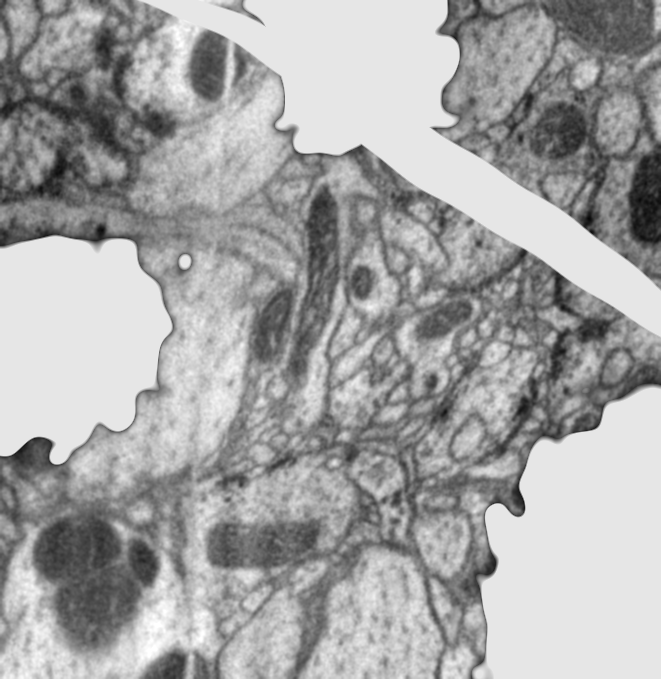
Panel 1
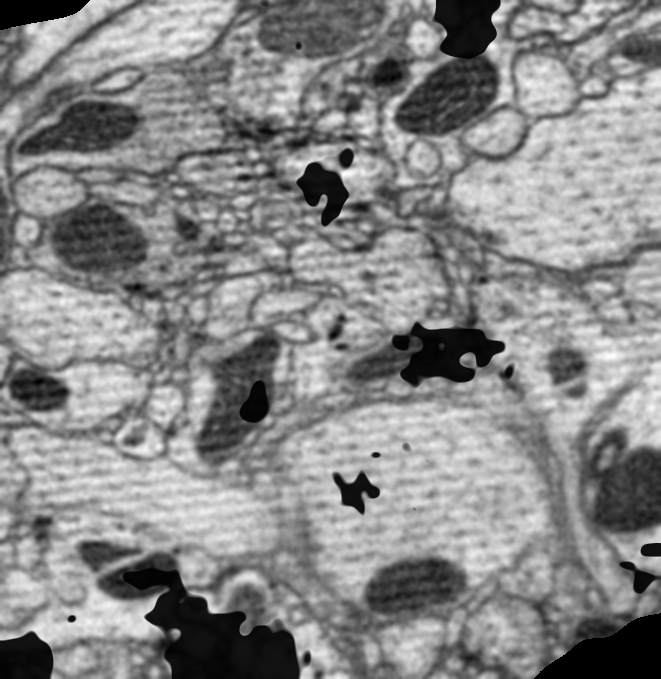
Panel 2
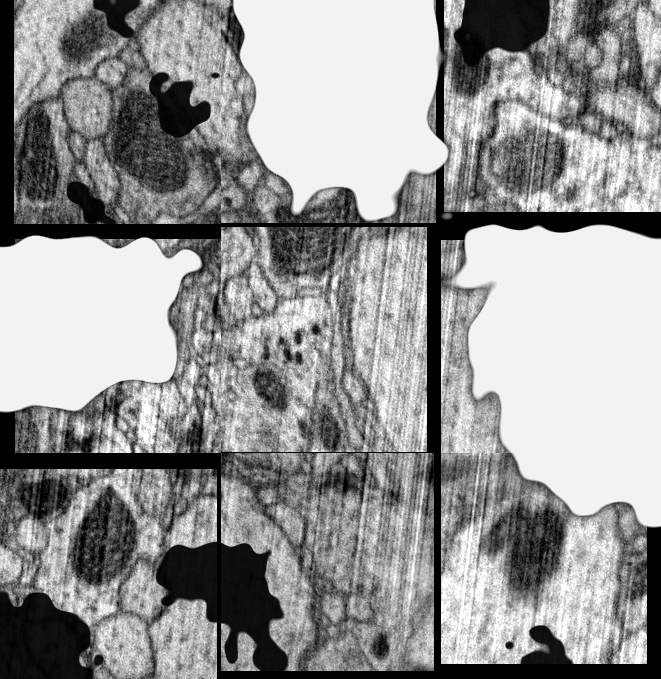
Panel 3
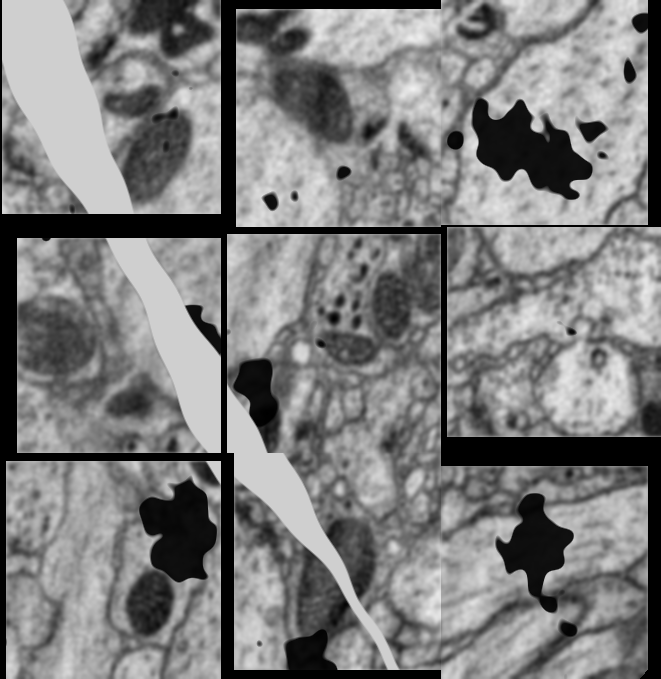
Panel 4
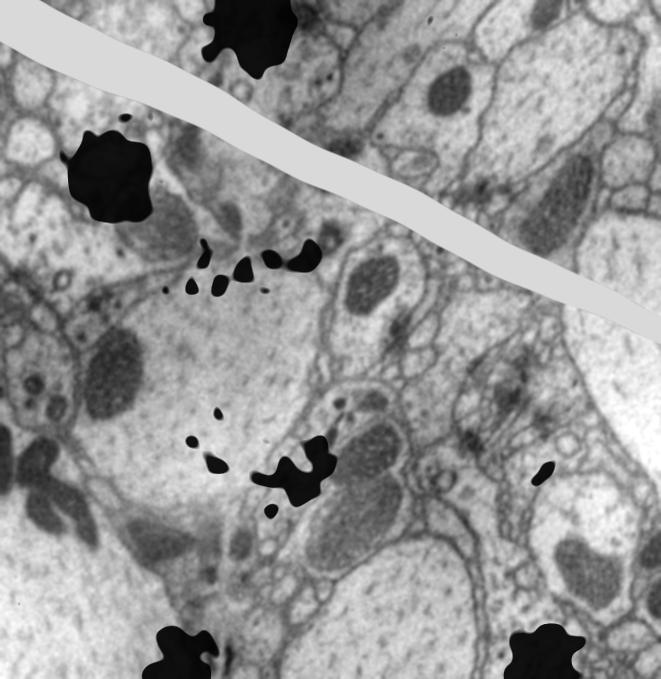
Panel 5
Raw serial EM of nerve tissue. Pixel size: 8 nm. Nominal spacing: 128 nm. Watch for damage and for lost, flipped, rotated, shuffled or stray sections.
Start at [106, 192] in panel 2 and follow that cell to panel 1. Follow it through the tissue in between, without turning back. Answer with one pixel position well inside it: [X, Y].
[560, 189]

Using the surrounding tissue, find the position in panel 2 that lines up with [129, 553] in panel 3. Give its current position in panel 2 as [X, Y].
[469, 122]

